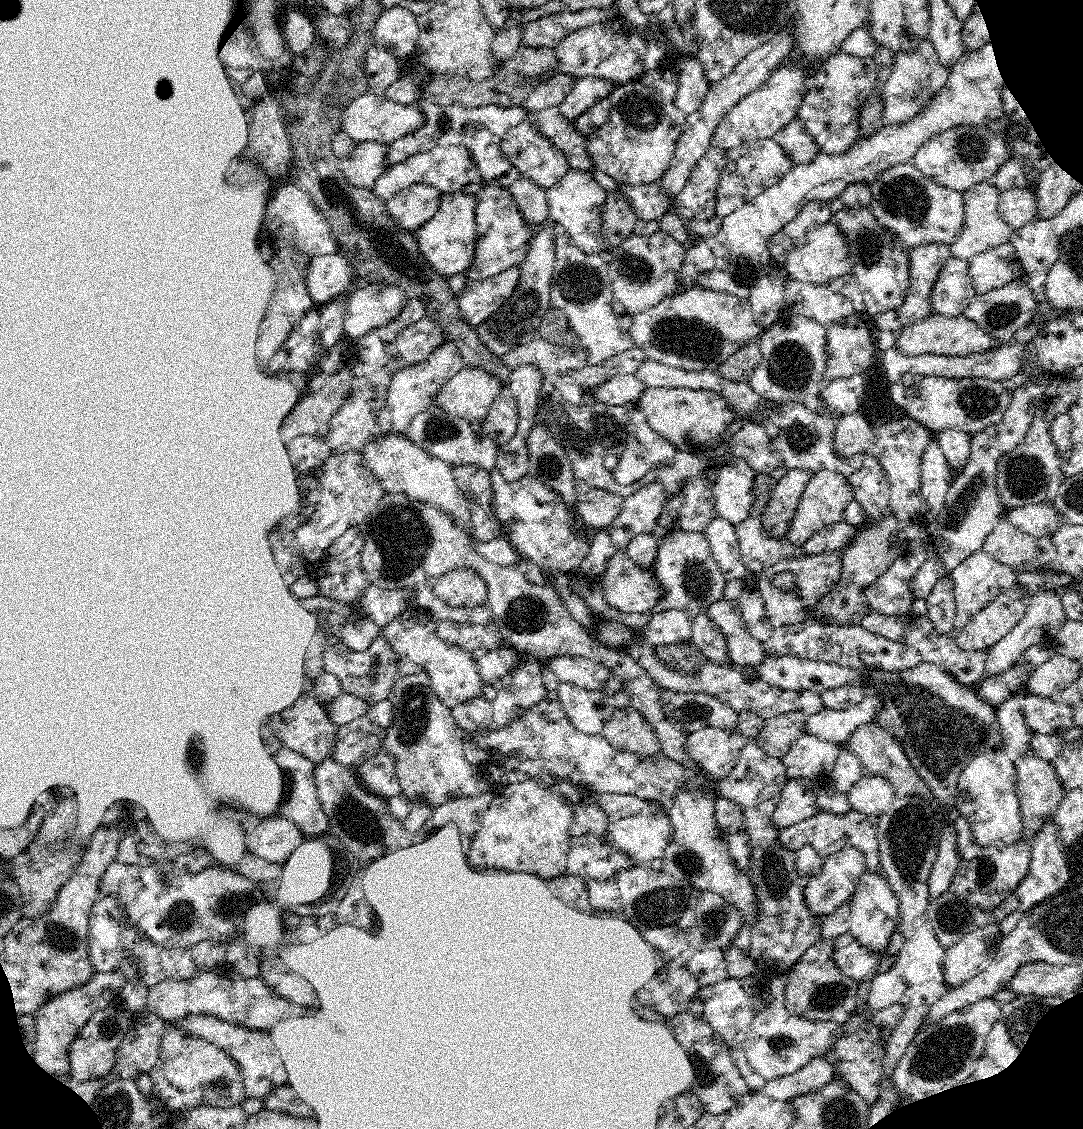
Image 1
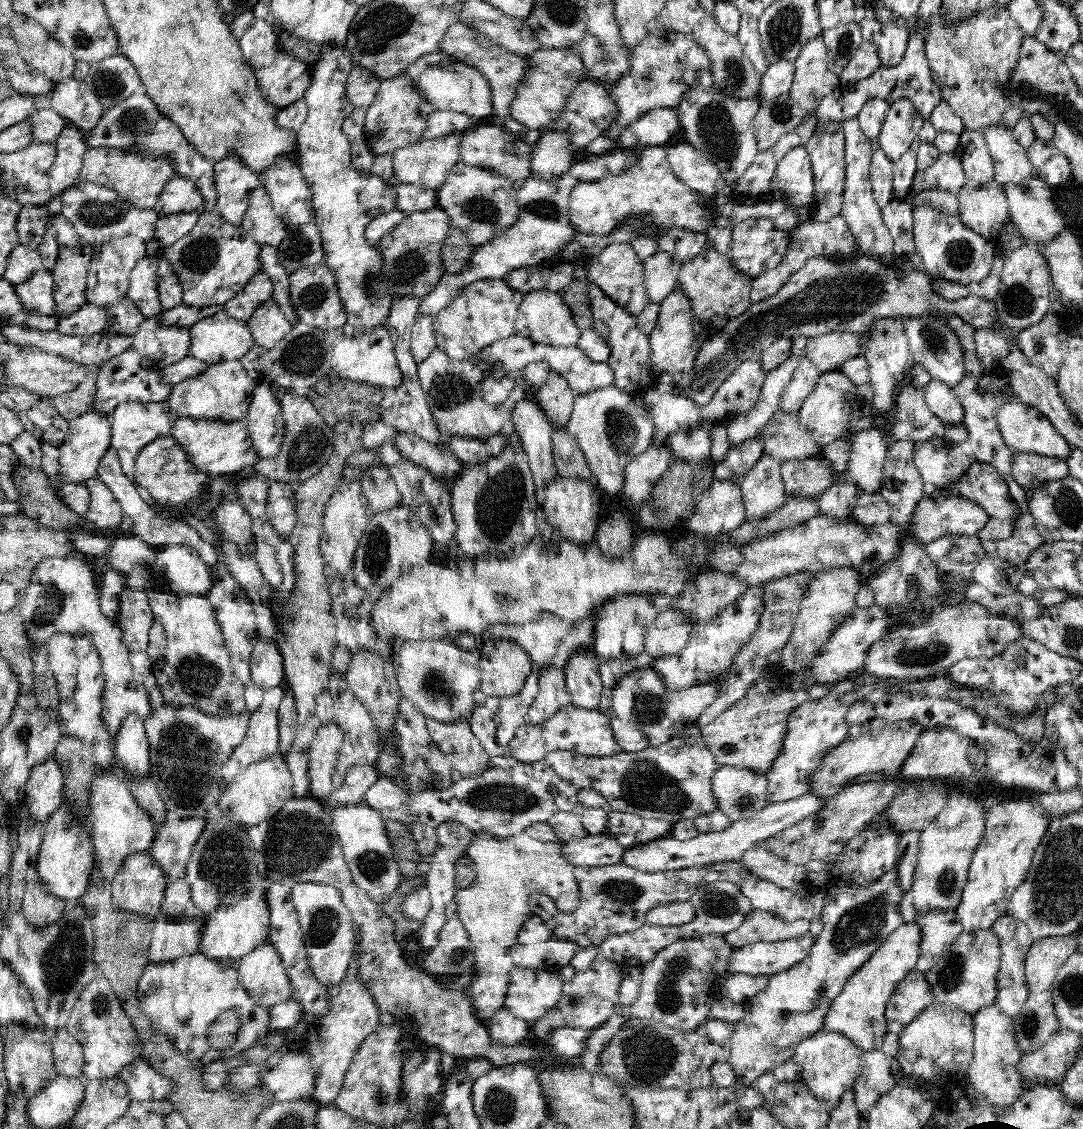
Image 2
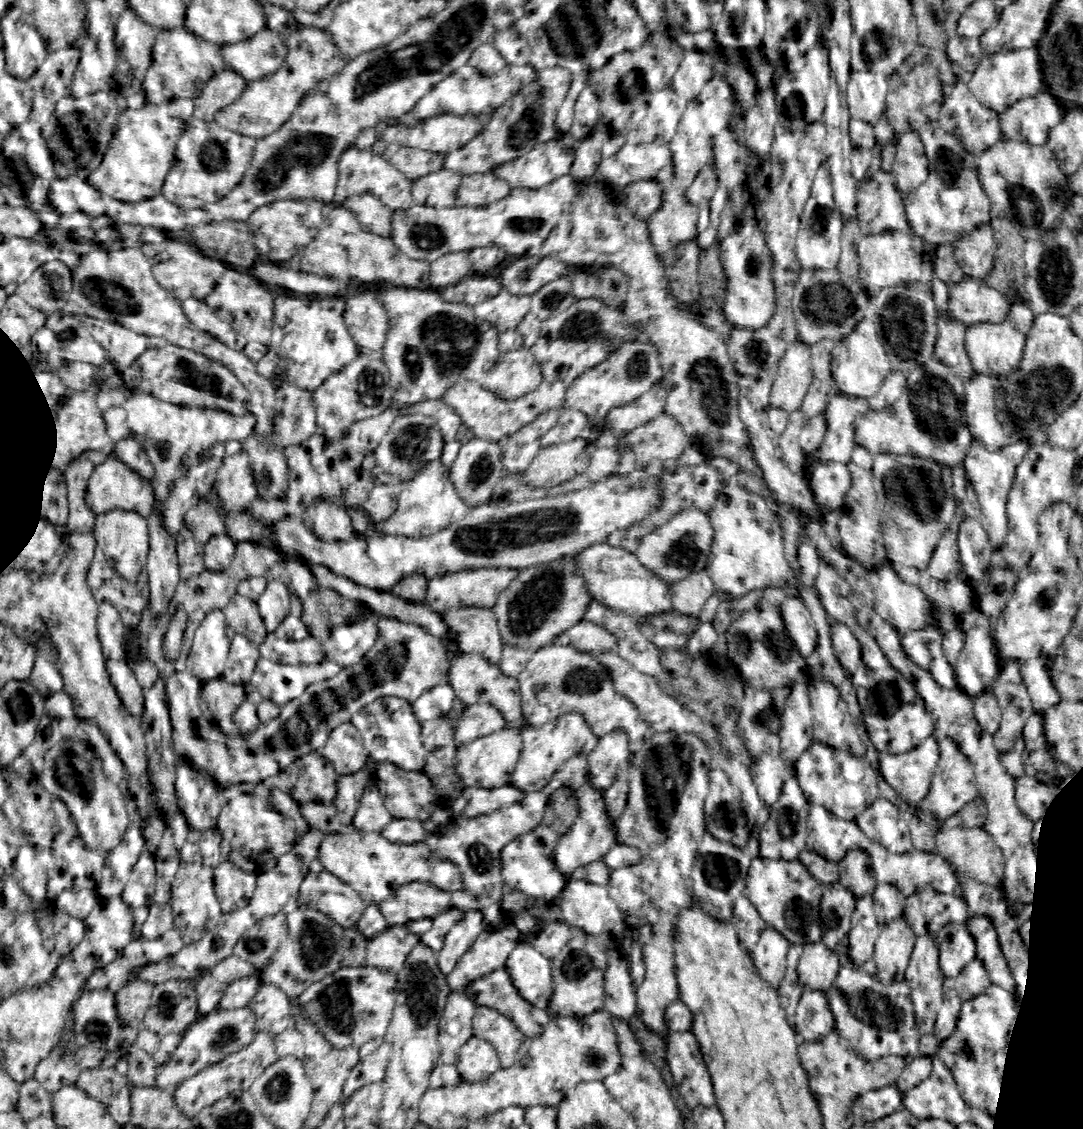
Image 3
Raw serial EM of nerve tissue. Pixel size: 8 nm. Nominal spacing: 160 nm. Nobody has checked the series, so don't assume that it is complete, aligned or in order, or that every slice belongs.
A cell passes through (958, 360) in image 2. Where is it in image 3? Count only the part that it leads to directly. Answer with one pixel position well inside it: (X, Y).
(124, 683)

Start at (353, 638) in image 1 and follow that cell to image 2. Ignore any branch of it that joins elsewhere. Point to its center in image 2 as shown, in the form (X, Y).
(467, 756)

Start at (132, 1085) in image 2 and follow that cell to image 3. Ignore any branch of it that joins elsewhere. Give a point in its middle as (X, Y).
(976, 126)

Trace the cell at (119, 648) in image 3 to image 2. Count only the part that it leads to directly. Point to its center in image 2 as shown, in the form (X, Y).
(941, 398)

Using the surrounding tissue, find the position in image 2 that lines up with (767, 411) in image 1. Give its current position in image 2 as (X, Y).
(510, 252)

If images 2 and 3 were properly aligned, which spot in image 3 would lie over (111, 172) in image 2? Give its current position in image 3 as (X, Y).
(869, 1056)

